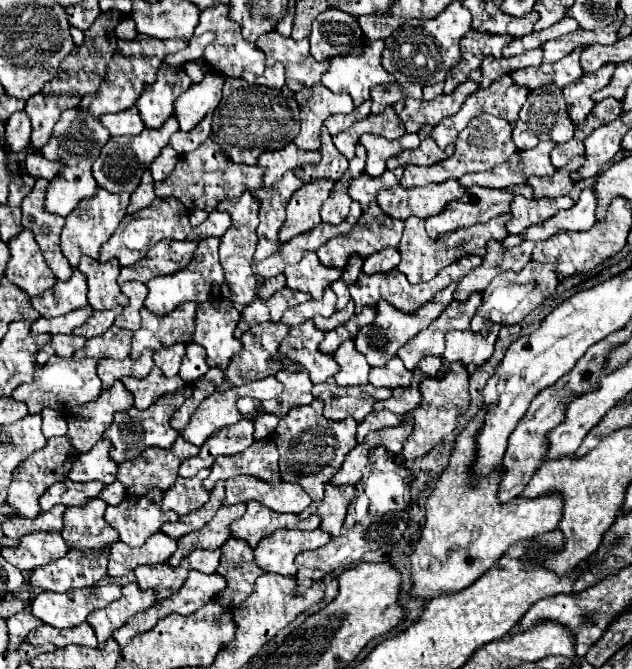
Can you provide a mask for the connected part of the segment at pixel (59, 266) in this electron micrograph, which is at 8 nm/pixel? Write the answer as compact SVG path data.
M36 180L32 192L22 200L22 226L30 228L36 242L58 280L68 280L72 266L60 250L60 232L64 228L64 218L44 212L44 194L52 180Z

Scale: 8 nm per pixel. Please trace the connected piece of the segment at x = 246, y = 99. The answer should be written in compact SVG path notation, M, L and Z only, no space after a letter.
M226 78L226 98L228 104L242 106L218 106L212 116L212 138L220 148L238 164L256 164L258 156L268 150L280 150L296 138L300 132L300 106L294 96L284 96L282 90L252 86L244 80Z

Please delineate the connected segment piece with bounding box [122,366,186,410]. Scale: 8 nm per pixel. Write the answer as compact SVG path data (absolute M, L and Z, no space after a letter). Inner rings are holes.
M156 366L142 380L122 378L122 382L132 392L134 406L138 410L146 410L152 402L156 402L156 398L160 398L164 394L170 394L170 392L176 392L176 390L186 386L186 382L180 378L180 374L176 374L174 378L164 378L164 374L160 374L160 370L156 370Z

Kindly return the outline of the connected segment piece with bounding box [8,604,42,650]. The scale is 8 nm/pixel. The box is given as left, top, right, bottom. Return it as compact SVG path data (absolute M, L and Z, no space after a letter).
M26 604L26 608L14 616L8 618L8 632L10 632L10 650L16 650L28 636L28 632L36 630L42 622L32 614L30 604Z

